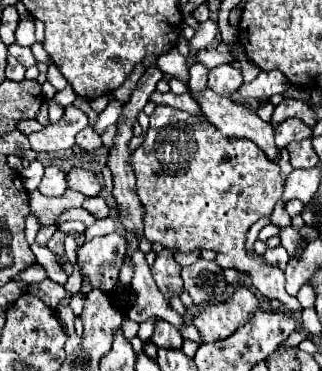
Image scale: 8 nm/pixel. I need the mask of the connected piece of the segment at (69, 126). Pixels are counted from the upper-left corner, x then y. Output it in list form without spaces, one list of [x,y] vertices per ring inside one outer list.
[[[73,104],[68,105],[62,119],[58,123],[48,125],[40,133],[31,133],[28,136],[31,149],[36,151],[36,153],[40,153],[40,151],[64,151],[64,149],[70,149],[74,145],[74,137],[76,137],[78,131],[82,131],[86,125],[88,125],[88,115]]]

